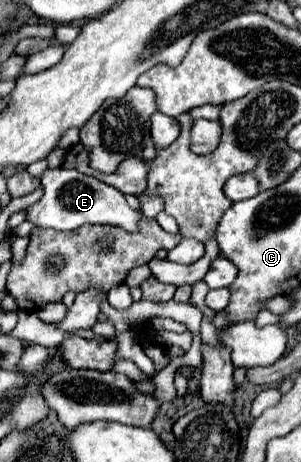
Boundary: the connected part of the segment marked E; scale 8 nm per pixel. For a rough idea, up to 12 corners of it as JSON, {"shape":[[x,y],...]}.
{"shape":[[46,168],[26,208],[38,228],[138,232],[124,194],[78,170]]}

